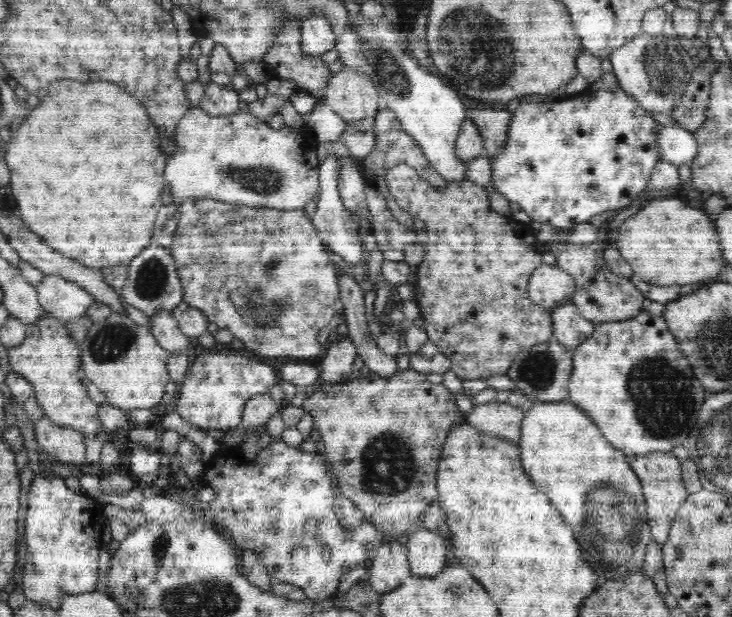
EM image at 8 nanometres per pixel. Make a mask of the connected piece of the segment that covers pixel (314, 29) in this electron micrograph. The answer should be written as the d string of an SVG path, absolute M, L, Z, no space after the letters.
M310 16L301 22L301 48L303 55L322 56L332 50L337 39L337 29L324 16Z

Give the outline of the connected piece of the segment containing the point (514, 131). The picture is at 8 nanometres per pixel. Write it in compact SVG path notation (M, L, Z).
M590 87L582 92L574 95L567 95L559 99L547 102L542 100L538 103L522 103L512 113L511 123L508 129L506 144L501 148L501 151L489 158L491 161L491 181L494 192L499 192L505 196L510 202L517 202L532 220L542 223L548 223L557 227L560 230L565 228L573 229L577 224L582 224L603 212L619 210L631 204L631 201L643 195L644 191L648 190L647 184L650 180L652 170L654 170L656 163L660 162L661 156L657 151L655 145L655 136L657 130L661 127L652 118L651 112L642 108L640 103L627 92L621 89L612 91L600 91L596 87Z

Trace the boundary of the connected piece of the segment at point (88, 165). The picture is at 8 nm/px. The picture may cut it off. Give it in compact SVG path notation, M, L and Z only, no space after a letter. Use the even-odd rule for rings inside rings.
M76 80L52 82L46 98L34 110L30 110L6 144L7 151L3 159L10 167L11 180L8 185L11 187L12 201L15 208L18 209L19 217L24 221L27 228L45 239L50 248L88 268L102 269L108 268L108 266L128 265L130 260L136 258L152 241L156 216L159 208L163 205L162 194L164 194L164 186L166 186L164 184L164 170L169 156L162 154L159 144L160 134L149 119L144 105L140 104L134 96L130 96L128 92L120 90L116 84L110 84L110 82L94 82L94 84L86 82L86 84L82 84Z

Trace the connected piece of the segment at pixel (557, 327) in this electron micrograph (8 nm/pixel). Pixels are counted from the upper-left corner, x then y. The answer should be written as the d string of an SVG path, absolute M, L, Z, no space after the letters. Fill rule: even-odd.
M564 303L554 310L551 310L553 322L552 339L564 345L566 349L574 350L580 344L592 336L595 324L584 319L577 310L574 303Z

